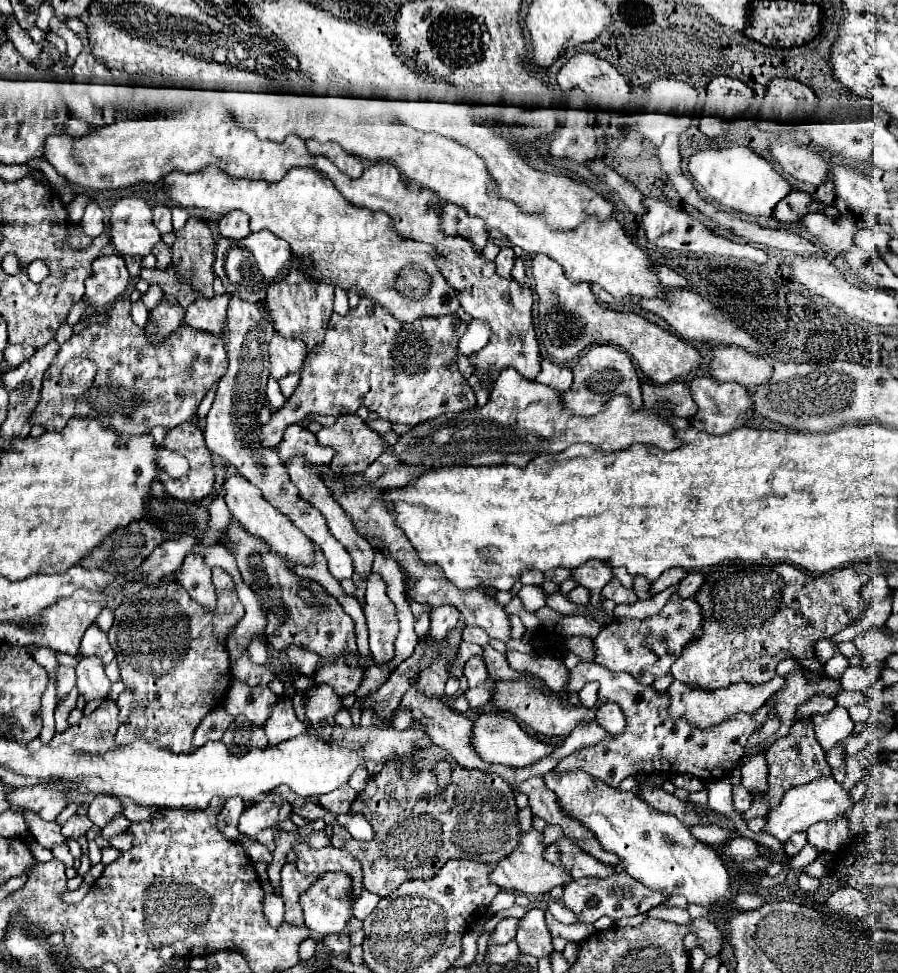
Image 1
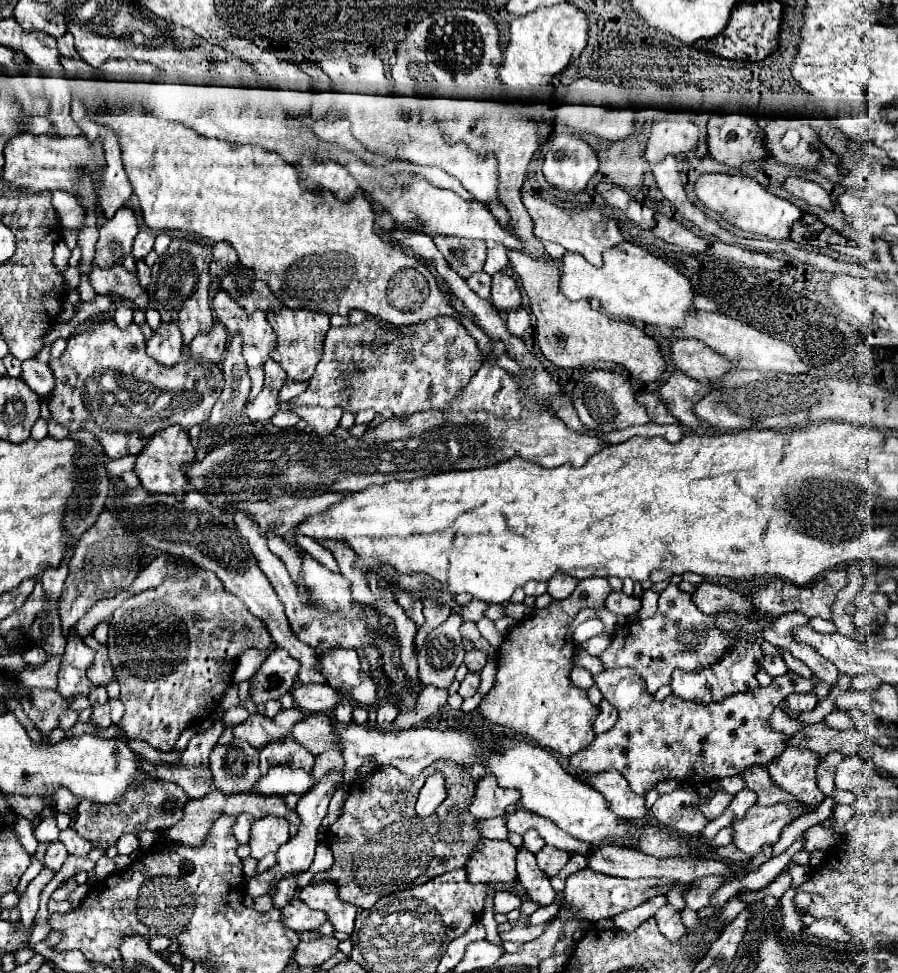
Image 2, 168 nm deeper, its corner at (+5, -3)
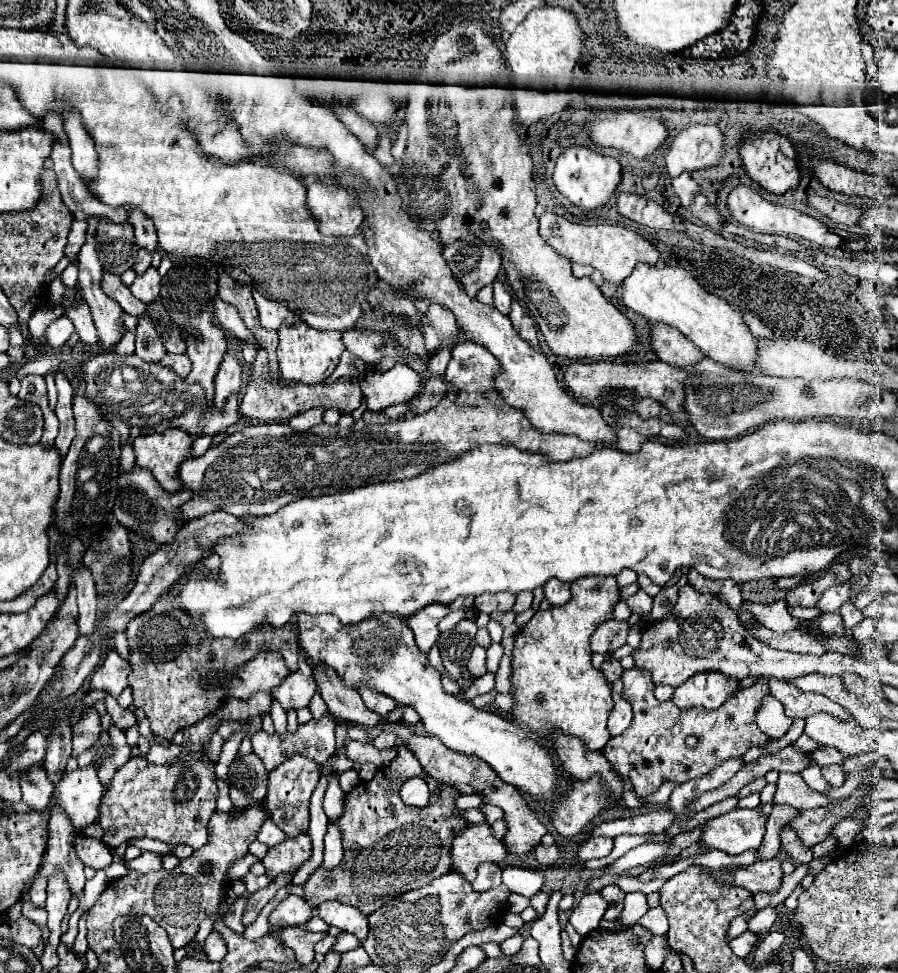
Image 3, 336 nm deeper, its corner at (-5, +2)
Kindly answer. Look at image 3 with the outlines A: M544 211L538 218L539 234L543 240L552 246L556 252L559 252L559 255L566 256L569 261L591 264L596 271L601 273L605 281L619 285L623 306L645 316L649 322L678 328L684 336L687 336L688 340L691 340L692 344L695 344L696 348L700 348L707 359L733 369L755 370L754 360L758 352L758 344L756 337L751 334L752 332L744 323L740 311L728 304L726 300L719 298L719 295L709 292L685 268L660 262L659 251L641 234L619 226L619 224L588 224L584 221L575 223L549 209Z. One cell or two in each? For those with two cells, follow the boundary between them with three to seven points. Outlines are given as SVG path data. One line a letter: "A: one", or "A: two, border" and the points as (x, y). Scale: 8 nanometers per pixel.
A: two, border (659, 262), (652, 264), (639, 261), (619, 285)

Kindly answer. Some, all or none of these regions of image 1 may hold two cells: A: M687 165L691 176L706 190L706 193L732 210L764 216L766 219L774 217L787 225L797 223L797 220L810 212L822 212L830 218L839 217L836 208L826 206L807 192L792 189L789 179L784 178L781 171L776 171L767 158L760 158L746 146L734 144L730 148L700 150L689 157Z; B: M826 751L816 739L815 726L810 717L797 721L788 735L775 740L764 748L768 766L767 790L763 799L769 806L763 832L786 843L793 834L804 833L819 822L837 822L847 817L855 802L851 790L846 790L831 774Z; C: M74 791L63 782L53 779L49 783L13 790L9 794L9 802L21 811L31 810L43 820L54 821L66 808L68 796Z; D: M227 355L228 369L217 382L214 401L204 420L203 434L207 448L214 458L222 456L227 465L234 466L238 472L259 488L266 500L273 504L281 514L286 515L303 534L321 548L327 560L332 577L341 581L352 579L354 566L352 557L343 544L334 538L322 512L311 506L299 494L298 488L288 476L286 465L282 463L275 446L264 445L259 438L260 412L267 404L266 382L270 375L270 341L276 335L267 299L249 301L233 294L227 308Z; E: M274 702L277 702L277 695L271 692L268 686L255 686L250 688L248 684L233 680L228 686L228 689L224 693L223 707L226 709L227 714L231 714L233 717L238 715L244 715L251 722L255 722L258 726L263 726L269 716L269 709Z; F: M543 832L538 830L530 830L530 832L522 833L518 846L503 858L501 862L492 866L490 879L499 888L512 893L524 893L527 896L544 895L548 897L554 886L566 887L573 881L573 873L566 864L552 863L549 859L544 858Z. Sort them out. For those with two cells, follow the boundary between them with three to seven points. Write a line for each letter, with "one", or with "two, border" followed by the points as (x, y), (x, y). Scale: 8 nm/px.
A: two, border (793, 189), (772, 209), (773, 216)
B: two, border (830, 774), (814, 778), (805, 784), (791, 787), (781, 798), (778, 805), (769, 809)
C: one
D: one
E: one
F: one

